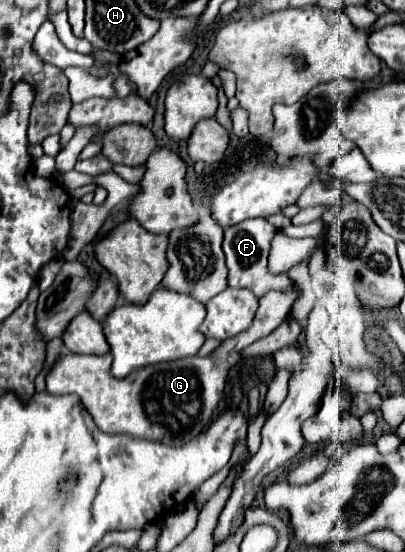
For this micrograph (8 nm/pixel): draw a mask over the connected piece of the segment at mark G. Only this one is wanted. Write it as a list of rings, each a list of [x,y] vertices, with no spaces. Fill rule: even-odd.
[[[269,292],[259,300],[253,324],[235,338],[223,340],[221,346],[209,356],[191,356],[173,362],[161,362],[135,370],[125,378],[113,378],[109,370],[109,356],[87,354],[61,354],[45,376],[49,394],[77,394],[81,404],[93,416],[95,424],[109,434],[131,434],[135,438],[147,438],[179,446],[187,442],[209,422],[217,412],[217,404],[223,398],[225,378],[233,366],[241,360],[241,350],[255,340],[273,332],[291,312],[297,296],[293,292]]]

